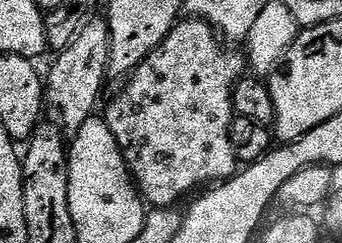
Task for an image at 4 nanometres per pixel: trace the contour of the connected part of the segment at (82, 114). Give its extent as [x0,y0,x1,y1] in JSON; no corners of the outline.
[46,19,110,134]

